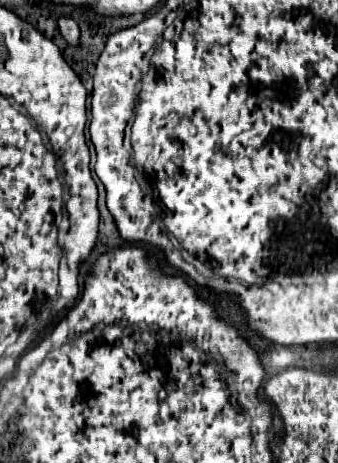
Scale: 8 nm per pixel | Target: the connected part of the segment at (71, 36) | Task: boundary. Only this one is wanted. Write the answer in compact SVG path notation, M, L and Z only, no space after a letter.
M61 17L59 19L59 31L63 35L63 39L69 43L69 45L79 45L79 27L73 19L69 17Z

